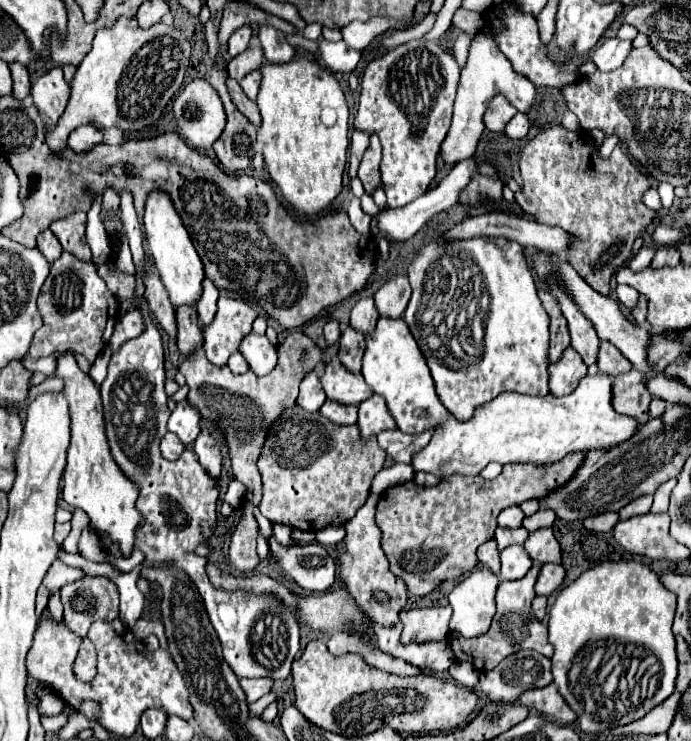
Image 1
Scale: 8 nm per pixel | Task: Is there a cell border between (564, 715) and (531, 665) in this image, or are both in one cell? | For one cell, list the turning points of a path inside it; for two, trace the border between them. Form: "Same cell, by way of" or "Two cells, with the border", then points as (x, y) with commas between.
Two cells, with the border (517, 702), (518, 697), (524, 691), (547, 687), (553, 682)

